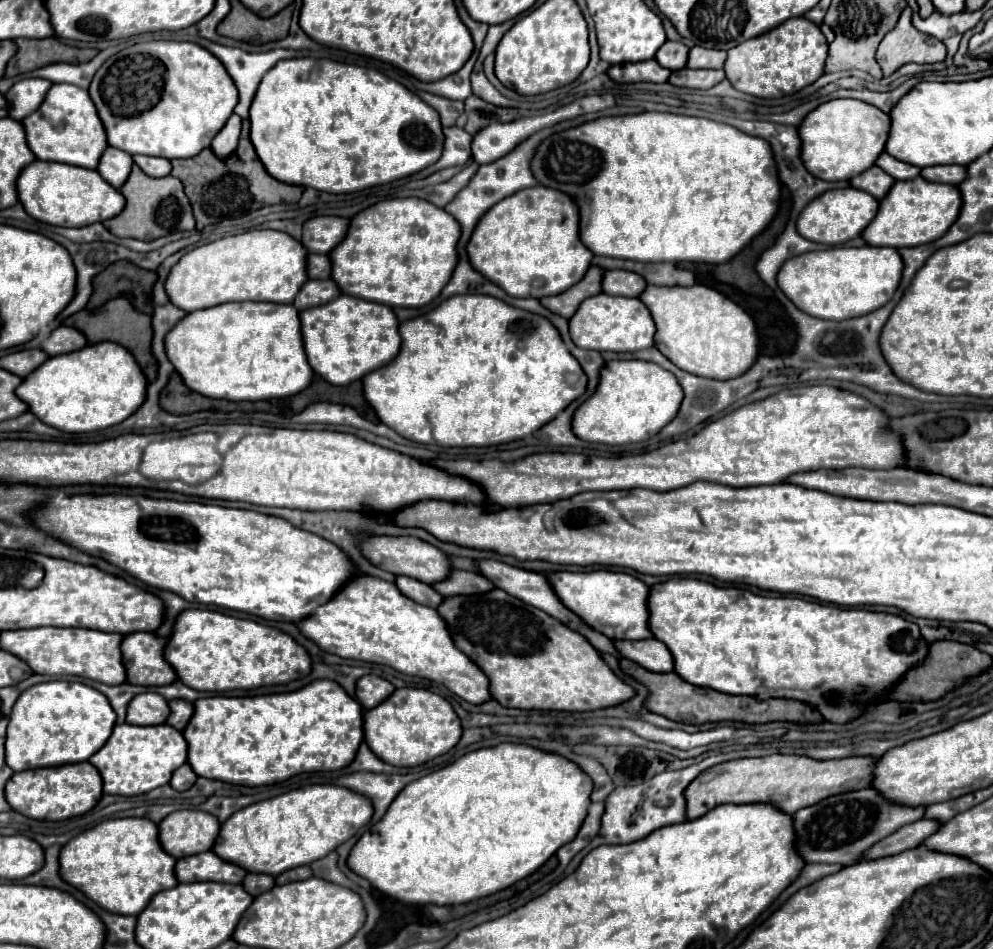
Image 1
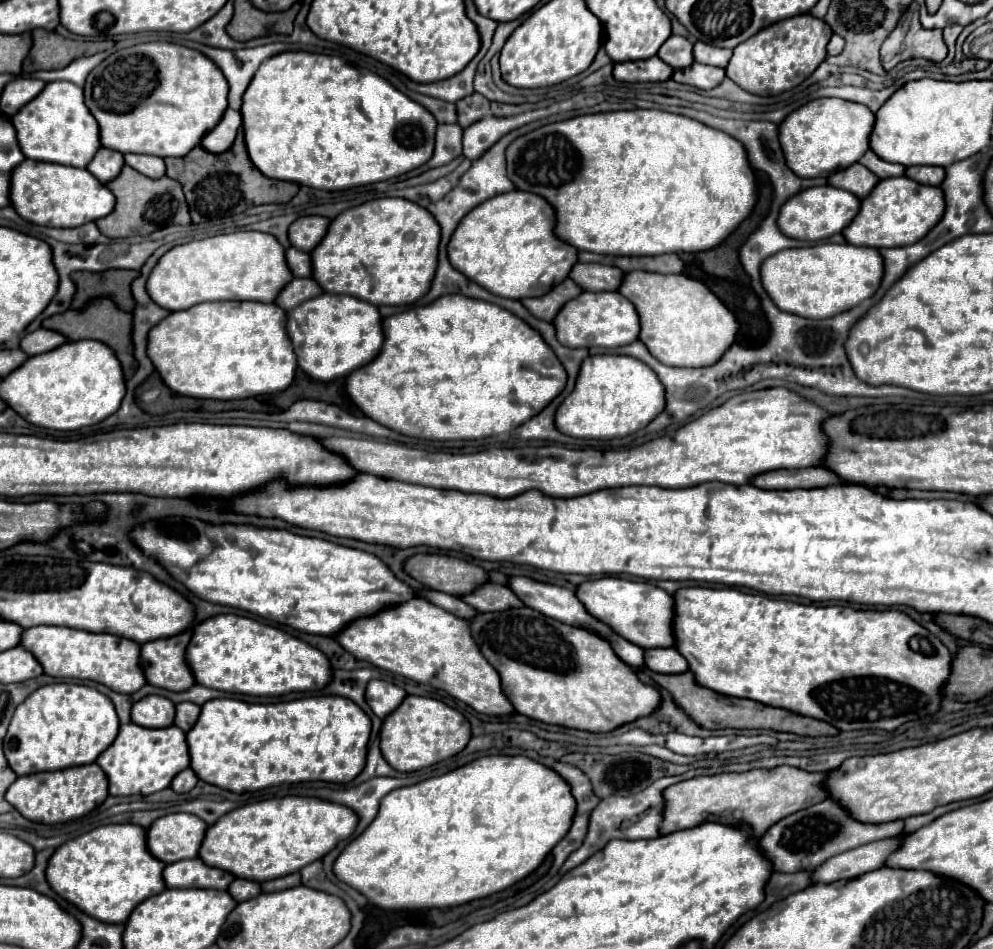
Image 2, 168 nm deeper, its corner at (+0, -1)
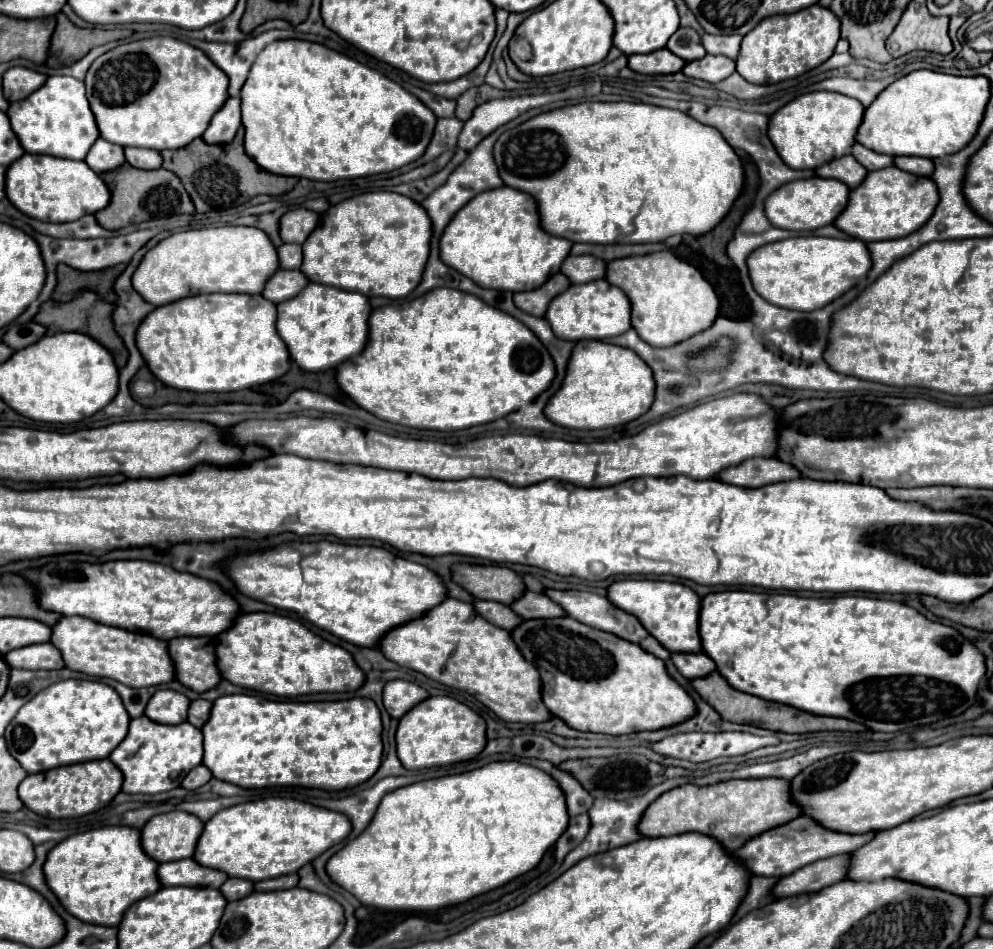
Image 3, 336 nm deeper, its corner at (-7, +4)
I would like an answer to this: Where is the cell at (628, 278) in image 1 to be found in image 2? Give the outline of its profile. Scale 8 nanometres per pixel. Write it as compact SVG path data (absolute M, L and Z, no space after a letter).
M577 263L569 277L579 283L583 291L617 291L623 279L623 271L611 265Z

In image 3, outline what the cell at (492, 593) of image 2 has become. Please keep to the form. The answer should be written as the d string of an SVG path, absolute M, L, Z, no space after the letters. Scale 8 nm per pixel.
M526 590L518 600L514 600L510 604L510 608L514 610L514 614L518 614L520 618L556 618L556 616L564 616L564 610L554 604L550 598L546 598L544 594L536 594Z

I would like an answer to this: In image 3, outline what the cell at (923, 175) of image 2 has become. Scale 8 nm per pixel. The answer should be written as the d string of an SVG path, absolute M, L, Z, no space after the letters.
M898 156L898 158L894 158L894 164L900 170L910 172L910 174L916 174L916 176L928 176L928 174L932 174L932 160L928 160L928 158Z

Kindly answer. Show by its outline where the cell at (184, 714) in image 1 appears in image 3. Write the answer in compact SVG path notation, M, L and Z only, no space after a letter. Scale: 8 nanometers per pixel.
M194 700L190 702L190 710L188 710L188 722L196 728L202 728L204 722L208 720L210 716L210 708L212 708L212 702L208 700Z

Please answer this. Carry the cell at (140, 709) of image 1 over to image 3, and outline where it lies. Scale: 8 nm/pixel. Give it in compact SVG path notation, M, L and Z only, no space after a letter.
M158 690L146 704L146 716L160 724L180 724L186 720L190 700L174 690Z

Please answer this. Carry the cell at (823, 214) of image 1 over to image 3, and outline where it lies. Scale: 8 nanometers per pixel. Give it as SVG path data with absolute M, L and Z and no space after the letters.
M808 178L808 180L796 180L780 186L776 192L772 192L766 200L766 216L776 228L794 230L794 232L812 232L822 226L834 224L838 214L848 206L850 200L850 188L836 180L826 178Z

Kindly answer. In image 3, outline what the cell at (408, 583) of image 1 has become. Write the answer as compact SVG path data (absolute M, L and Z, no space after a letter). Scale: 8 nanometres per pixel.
M476 598L476 600L472 600L472 606L482 618L486 618L488 622L492 622L504 630L512 630L512 628L516 628L516 624L520 624L520 618L506 604Z

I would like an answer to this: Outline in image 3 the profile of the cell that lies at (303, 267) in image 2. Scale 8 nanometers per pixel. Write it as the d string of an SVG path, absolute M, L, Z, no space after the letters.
M282 244L278 248L280 266L302 266L302 246L296 244Z

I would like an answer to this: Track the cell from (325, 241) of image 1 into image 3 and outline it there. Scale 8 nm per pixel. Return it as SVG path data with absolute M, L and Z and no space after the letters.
M292 210L288 214L284 214L284 218L280 220L280 236L284 238L284 242L296 242L302 244L308 234L312 234L312 230L316 230L320 216L312 210Z

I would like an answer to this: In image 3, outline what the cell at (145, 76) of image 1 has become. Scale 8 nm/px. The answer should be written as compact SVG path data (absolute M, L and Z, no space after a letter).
M166 36L128 42L108 50L94 60L84 82L86 98L96 116L100 136L124 148L182 148L204 134L216 110L220 110L220 106L224 106L224 102L228 100L228 76L202 50Z

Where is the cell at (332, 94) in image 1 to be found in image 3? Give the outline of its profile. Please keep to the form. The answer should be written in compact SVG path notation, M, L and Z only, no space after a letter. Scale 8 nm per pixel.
M278 40L266 46L264 52L258 54L250 76L242 88L242 124L246 128L246 154L264 170L272 174L282 174L282 176L302 176L308 180L342 180L342 178L362 178L362 176L372 176L372 174L382 174L382 172L392 172L398 170L414 160L418 160L424 150L428 148L428 142L432 140L432 130L436 126L436 114L428 110L414 94L404 90L400 84L392 82L378 70L372 70L354 58L348 58L336 50L330 50L322 44L306 42L306 40Z

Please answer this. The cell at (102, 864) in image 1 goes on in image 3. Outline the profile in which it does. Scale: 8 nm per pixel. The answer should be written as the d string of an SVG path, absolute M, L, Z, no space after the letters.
M102 826L68 836L48 852L44 864L46 882L62 906L76 918L102 926L118 926L132 902L162 888L156 870L158 862L140 846L140 830L130 826Z

